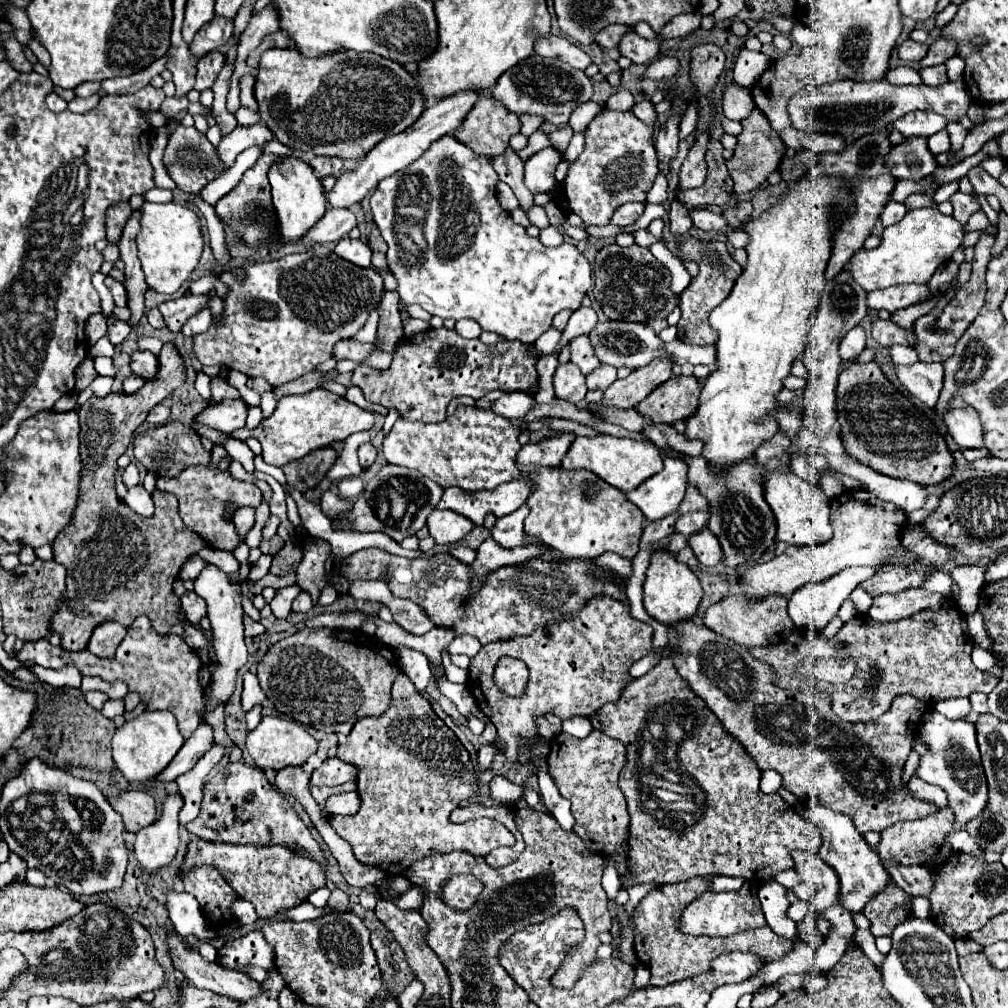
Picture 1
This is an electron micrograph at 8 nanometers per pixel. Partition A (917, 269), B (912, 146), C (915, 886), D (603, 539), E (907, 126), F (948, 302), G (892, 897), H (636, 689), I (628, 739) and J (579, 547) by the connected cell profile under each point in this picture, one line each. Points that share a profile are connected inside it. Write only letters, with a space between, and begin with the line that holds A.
A
B
C
D J
E
F
G
H I

